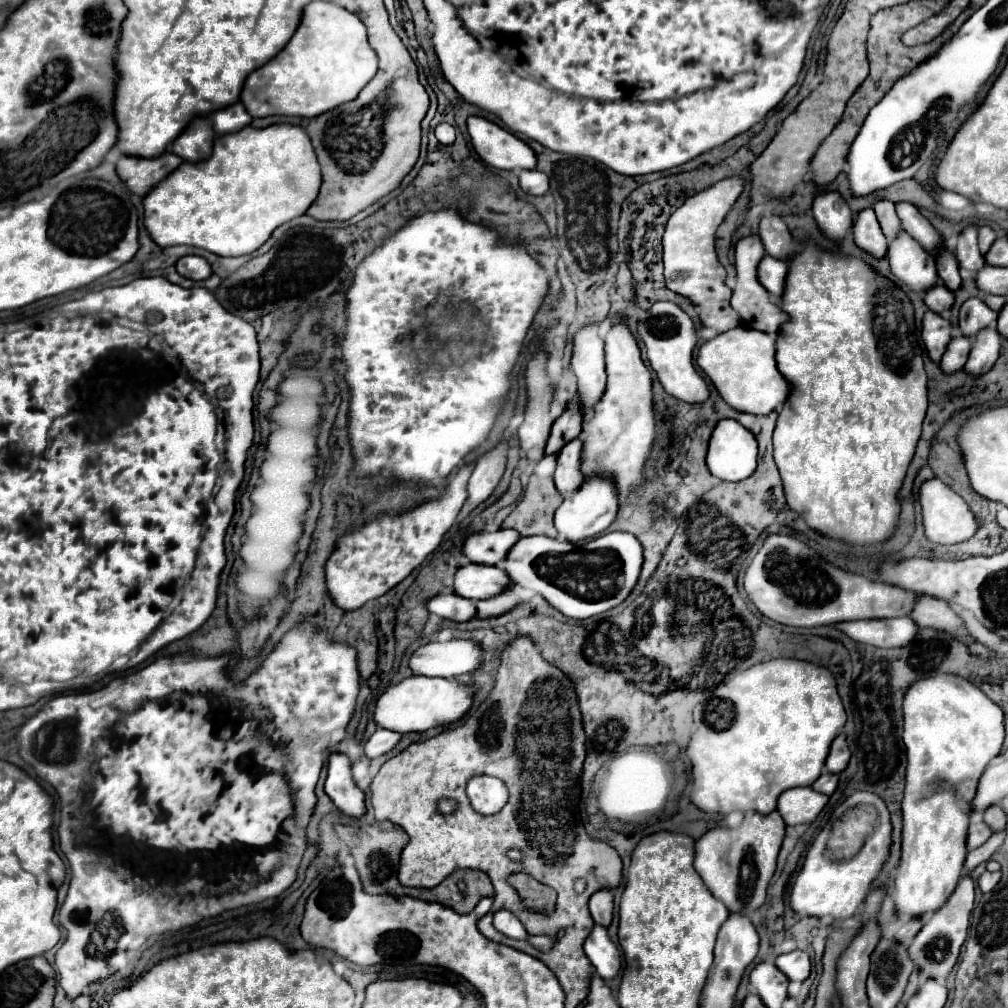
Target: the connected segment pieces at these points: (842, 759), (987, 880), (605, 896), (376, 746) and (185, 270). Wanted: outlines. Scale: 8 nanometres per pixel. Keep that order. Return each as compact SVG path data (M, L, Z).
M840 734L834 738L834 742L830 746L830 754L826 758L826 768L828 768L828 772L838 774L848 766L848 760L850 760L850 750L848 750L844 734Z
M984 872L984 874L980 874L980 878L976 880L978 882L978 888L982 890L982 892L990 892L990 890L994 890L994 886L1000 882L1000 872Z
M600 890L590 898L590 914L594 922L604 928L608 928L612 922L612 900L614 900L612 890Z
M378 728L378 730L370 736L370 740L366 742L366 746L364 746L366 756L368 756L368 758L382 756L382 754L390 752L400 740L402 740L402 734L400 734L400 732L392 732L392 730L386 730L386 728Z
M184 256L176 262L176 270L190 280L206 280L212 276L210 264L200 256Z

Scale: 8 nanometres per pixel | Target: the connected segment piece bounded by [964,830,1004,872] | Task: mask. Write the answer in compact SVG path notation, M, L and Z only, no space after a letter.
M1002 830L1002 832L992 834L992 836L990 836L990 840L988 840L986 844L982 844L980 848L974 848L974 850L970 850L970 852L968 852L968 858L966 858L964 868L966 868L968 872L972 872L978 864L982 864L982 862L990 860L990 856L1000 848L1000 844L1002 844L1002 842L1004 842L1004 830Z

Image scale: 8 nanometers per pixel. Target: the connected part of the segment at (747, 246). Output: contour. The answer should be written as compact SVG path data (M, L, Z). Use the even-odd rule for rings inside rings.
M748 236L748 238L742 238L738 244L736 244L736 270L738 270L738 282L734 286L734 294L732 294L732 308L740 314L742 322L748 326L748 328L754 328L754 330L760 330L760 332L766 332L766 334L778 334L780 326L786 324L790 318L786 316L786 312L774 304L770 300L770 294L766 292L766 288L758 282L758 264L760 260L766 256L764 252L764 246L760 242L758 236Z

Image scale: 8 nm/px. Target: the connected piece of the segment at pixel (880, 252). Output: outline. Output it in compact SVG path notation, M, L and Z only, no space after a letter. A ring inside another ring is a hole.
M862 210L854 222L854 242L858 248L866 250L874 258L884 258L888 252L888 240L882 236L880 224L874 210Z

